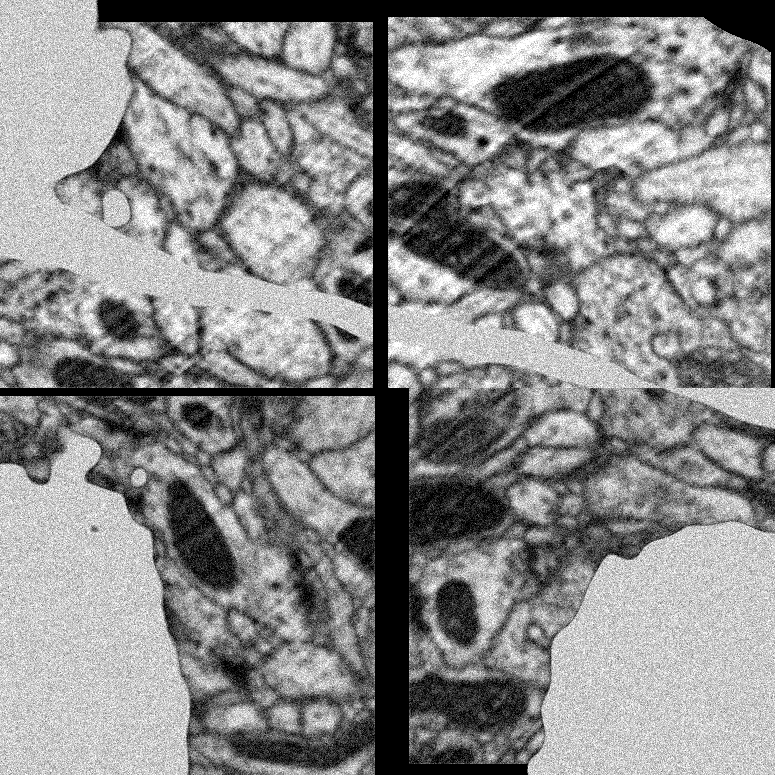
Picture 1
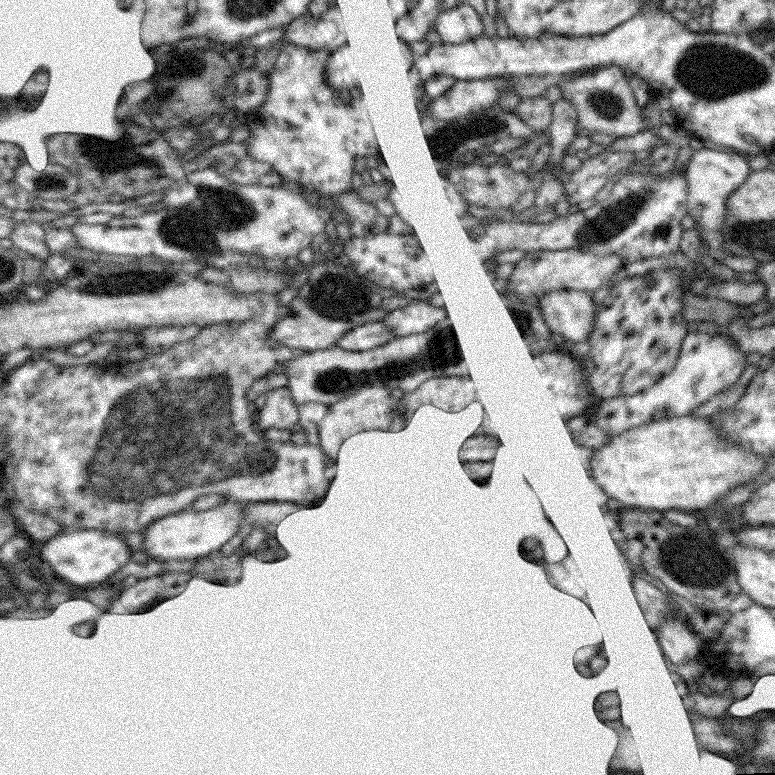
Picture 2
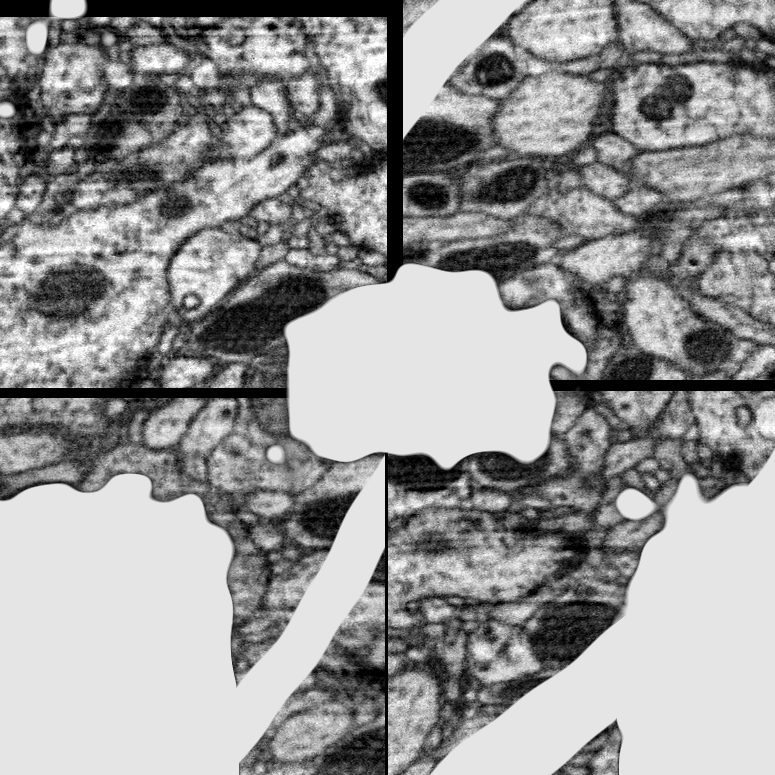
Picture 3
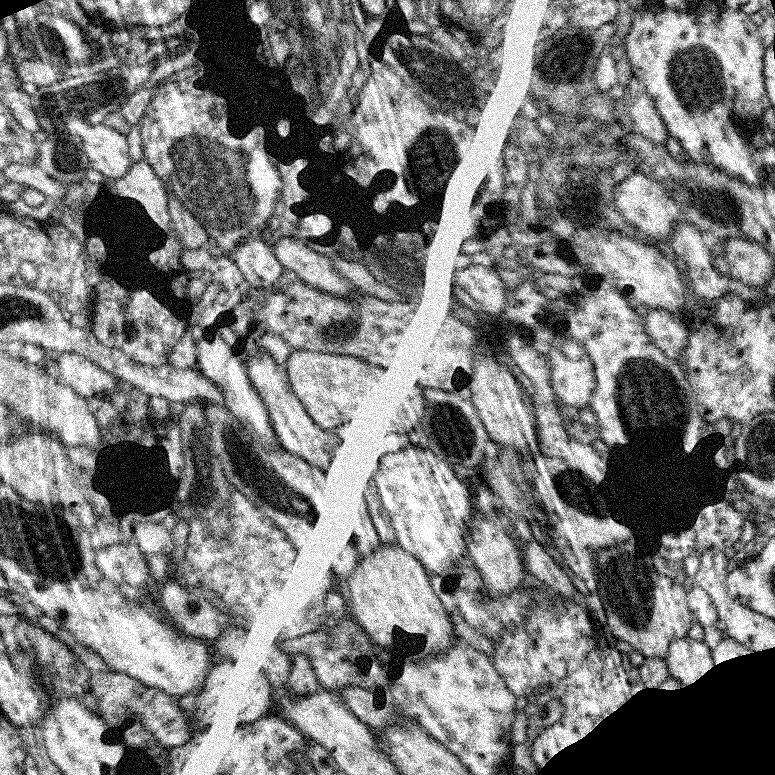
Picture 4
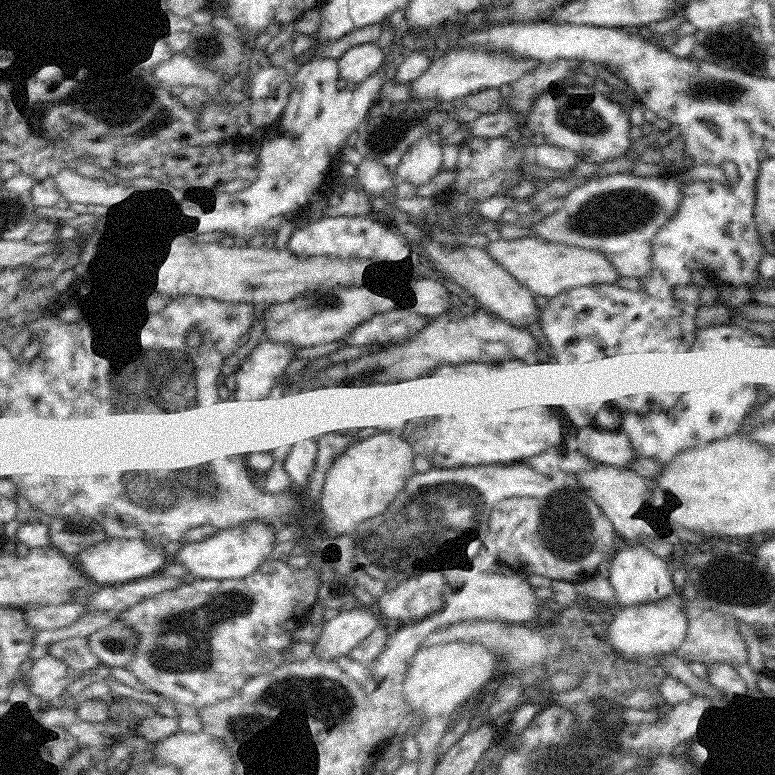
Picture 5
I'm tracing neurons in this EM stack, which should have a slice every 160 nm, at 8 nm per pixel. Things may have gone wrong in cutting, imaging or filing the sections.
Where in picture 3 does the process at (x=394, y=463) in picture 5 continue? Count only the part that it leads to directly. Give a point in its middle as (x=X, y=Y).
(x=406, y=708)

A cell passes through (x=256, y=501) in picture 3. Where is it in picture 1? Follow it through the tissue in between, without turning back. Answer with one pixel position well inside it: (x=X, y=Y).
(x=536, y=322)

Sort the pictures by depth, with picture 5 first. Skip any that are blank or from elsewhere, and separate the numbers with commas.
5, 2, 4, 1, 3

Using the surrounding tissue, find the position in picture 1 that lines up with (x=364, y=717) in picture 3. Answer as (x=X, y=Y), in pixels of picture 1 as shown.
(x=583, y=146)

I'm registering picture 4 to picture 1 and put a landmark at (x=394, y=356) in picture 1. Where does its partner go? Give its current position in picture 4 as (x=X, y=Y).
(x=316, y=417)

